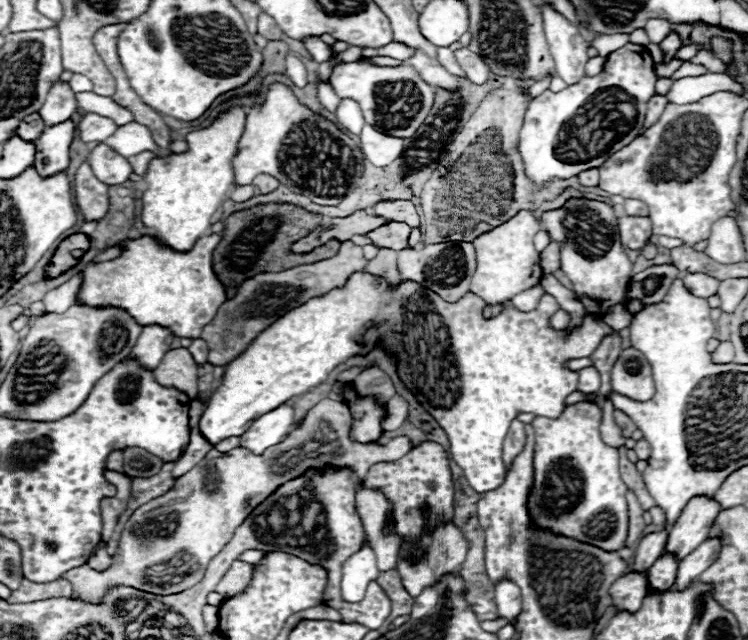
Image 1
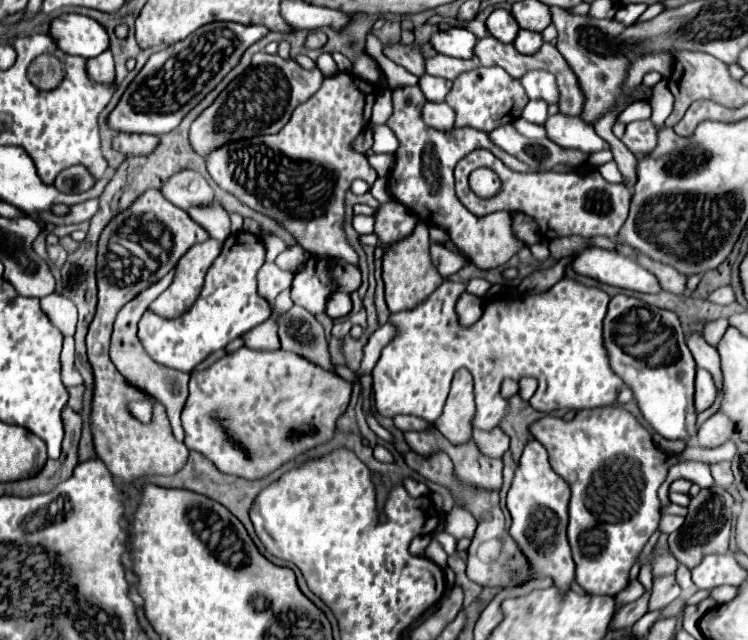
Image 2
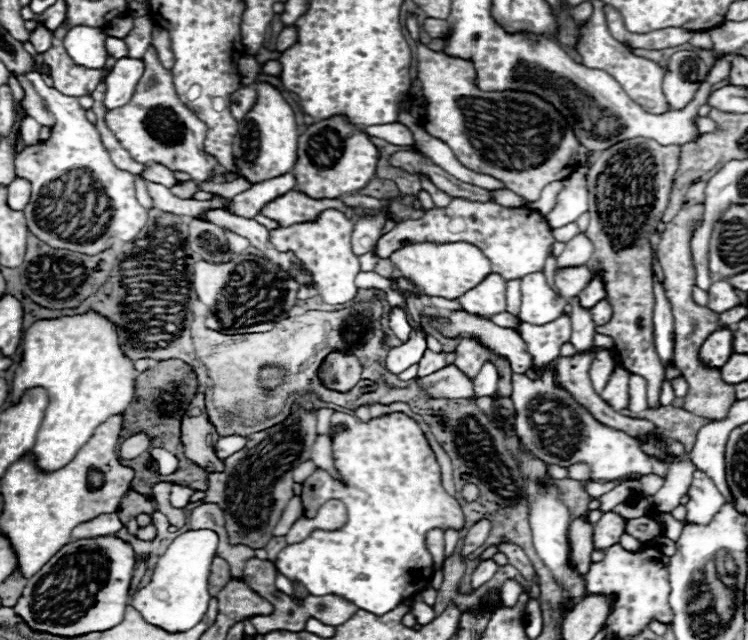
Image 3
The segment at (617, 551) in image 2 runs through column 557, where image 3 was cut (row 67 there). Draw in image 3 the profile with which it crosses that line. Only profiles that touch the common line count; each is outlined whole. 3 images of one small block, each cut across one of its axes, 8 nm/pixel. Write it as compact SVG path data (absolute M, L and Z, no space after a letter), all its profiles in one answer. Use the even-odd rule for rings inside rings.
M426 46L418 48L418 80L422 82L422 94L428 102L424 128L430 136L446 142L458 162L472 172L488 174L506 184L508 190L534 202L546 184L568 178L576 168L578 140L572 134L566 120L548 104L526 92L480 92L474 84L476 72L472 62L460 58L448 58L444 52L432 52Z

